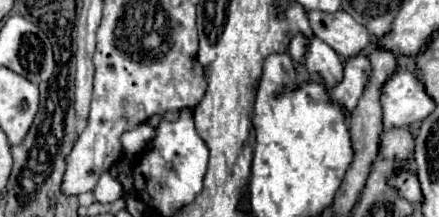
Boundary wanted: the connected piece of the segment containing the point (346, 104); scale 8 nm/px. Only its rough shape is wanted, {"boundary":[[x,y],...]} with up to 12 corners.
{"boundary":[[366,55],[352,57],[330,101],[350,115],[356,109],[372,65]]}

